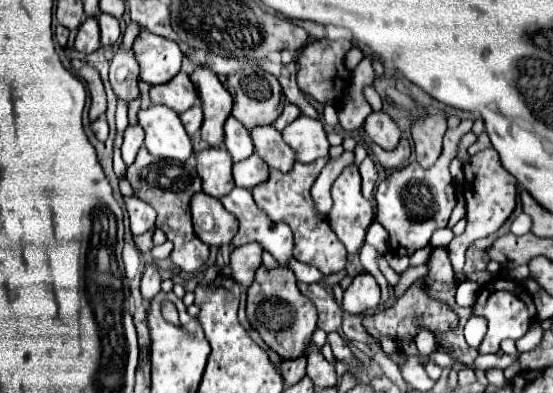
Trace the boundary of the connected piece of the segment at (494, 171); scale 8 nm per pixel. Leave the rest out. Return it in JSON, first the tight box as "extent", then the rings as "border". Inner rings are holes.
{"extent":[446,147,516,273],"border":[[[490,147],[490,149],[484,149],[480,153],[476,153],[473,157],[464,159],[464,185],[468,185],[464,189],[464,199],[466,199],[466,231],[456,237],[454,241],[450,241],[450,245],[446,247],[448,249],[448,255],[450,255],[450,261],[452,261],[452,267],[456,273],[462,273],[462,267],[464,267],[464,253],[466,249],[480,237],[488,237],[492,233],[496,233],[504,221],[512,215],[514,207],[516,207],[516,179],[504,171],[500,159],[498,159],[498,153]],[[466,175],[474,175],[474,179],[468,181]]]}

